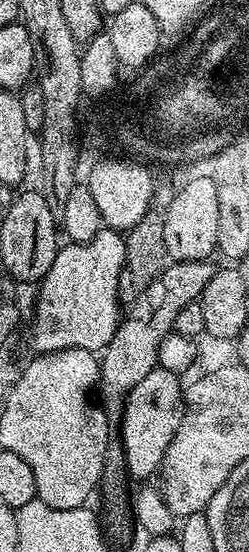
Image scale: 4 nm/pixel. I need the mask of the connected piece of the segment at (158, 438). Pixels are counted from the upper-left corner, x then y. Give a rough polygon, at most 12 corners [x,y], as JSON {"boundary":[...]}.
{"boundary":[[156,366],[128,395],[126,474],[163,466],[183,416],[180,376]]}

